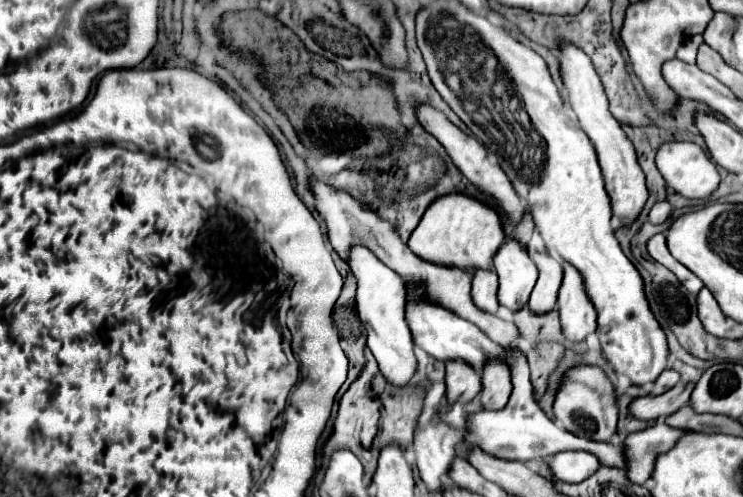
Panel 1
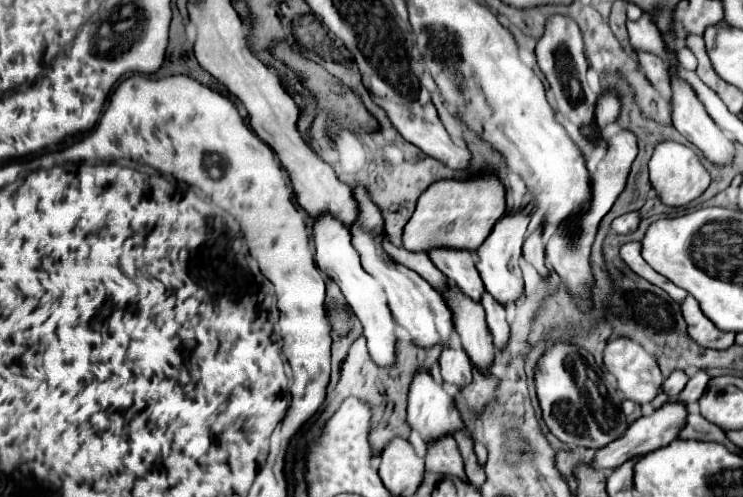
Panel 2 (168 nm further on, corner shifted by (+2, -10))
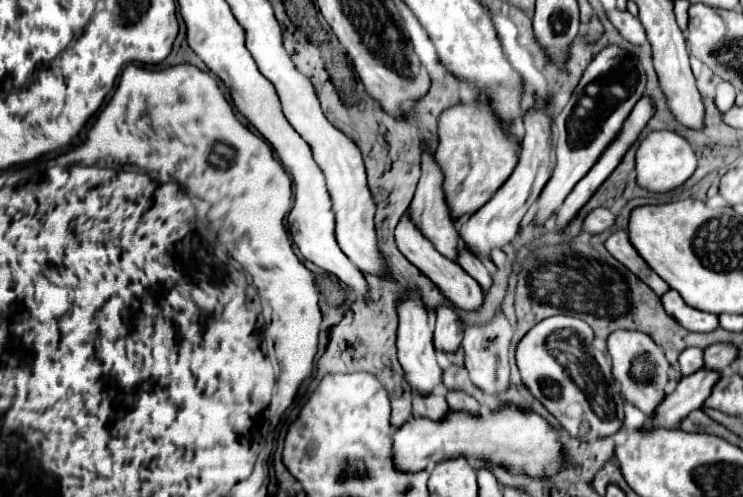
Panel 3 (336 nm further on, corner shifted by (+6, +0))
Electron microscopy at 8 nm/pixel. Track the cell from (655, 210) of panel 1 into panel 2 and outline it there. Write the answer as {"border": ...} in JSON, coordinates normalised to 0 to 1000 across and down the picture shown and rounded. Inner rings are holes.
{"border":[[[852,425],[852,429],[844,429],[844,433],[830,437],[830,441],[825,445],[822,461],[825,461],[828,469],[836,469],[836,473],[849,473],[852,465],[857,465],[860,449],[863,449],[863,429],[855,429],[855,425]]]}

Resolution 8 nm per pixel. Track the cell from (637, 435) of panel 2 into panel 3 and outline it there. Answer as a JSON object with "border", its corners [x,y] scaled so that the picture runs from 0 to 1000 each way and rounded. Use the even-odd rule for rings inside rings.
{"border":[[[946,738],[938,751],[919,759],[908,779],[908,787],[895,799],[887,827],[882,827],[882,851],[887,859],[906,863],[917,847],[917,839],[927,835],[935,823],[943,823],[946,807],[957,795],[970,755],[973,755],[970,746]]]}

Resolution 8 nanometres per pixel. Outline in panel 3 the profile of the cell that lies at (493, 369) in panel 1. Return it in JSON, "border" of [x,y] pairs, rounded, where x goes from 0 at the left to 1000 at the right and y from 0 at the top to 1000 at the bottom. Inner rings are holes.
{"border":[[[548,429],[540,437],[540,445],[537,445],[534,457],[532,457],[532,485],[534,485],[537,505],[540,505],[556,533],[561,533],[561,537],[594,581],[594,590],[596,590],[607,610],[612,610],[615,618],[620,618],[620,622],[626,622],[626,626],[637,626],[637,622],[642,622],[642,618],[647,614],[647,606],[650,606],[650,586],[647,586],[645,569],[642,569],[618,529],[612,529],[612,525],[602,521],[599,513],[594,513],[594,509],[583,497],[583,489],[567,473],[567,465],[559,457],[559,449],[553,445],[553,437],[550,437]]]}

